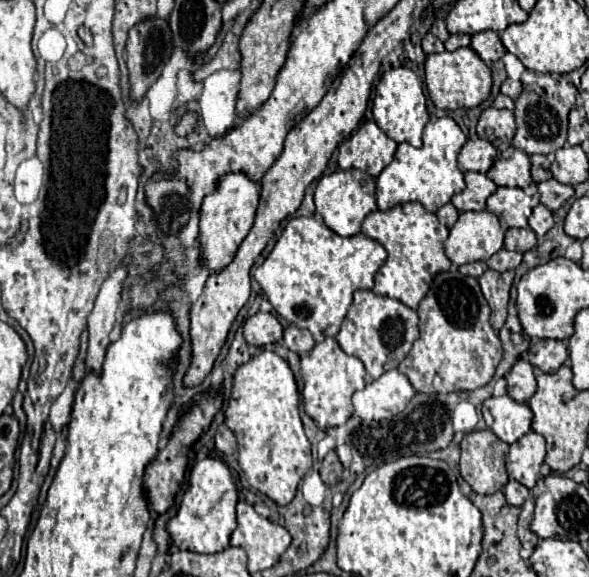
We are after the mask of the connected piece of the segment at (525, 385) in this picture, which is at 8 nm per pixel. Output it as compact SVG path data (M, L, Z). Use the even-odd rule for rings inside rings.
M520 359L510 373L506 375L508 381L508 395L512 399L516 399L518 403L528 401L534 393L536 393L536 377L534 377L534 369L526 359Z

